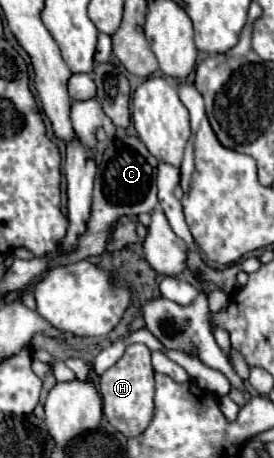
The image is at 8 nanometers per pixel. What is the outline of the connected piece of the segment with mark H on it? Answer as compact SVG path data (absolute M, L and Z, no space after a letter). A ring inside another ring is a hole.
M131 344L123 358L105 370L99 378L99 392L103 400L103 414L113 428L123 436L139 436L153 418L153 368L151 368L151 350L145 344Z

